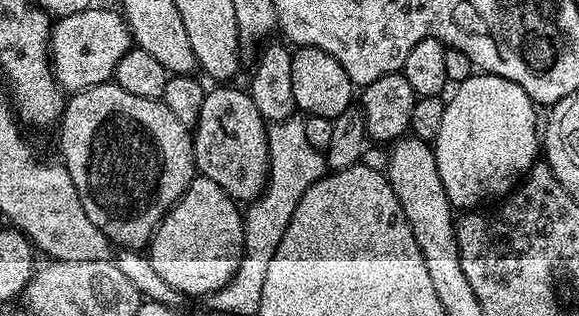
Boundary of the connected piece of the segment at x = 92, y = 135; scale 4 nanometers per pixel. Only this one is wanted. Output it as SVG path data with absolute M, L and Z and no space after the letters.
M109 83L81 89L80 92L71 94L64 107L64 116L58 122L59 129L60 153L64 156L62 164L67 169L70 179L78 191L78 199L82 199L82 207L86 207L86 215L90 215L90 223L94 223L94 227L98 227L98 231L102 231L102 235L106 235L113 246L120 249L143 250L151 242L152 234L160 226L162 218L172 210L176 200L184 194L192 178L197 176L189 126L183 125L178 119L178 115L174 115L174 111L170 111L170 107L164 105L163 100L142 99L139 95L130 95L130 91L122 91L122 87Z

